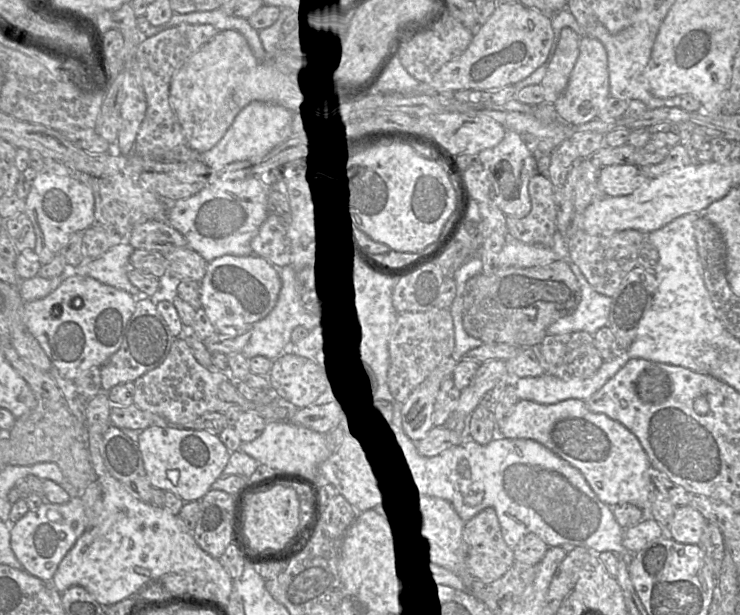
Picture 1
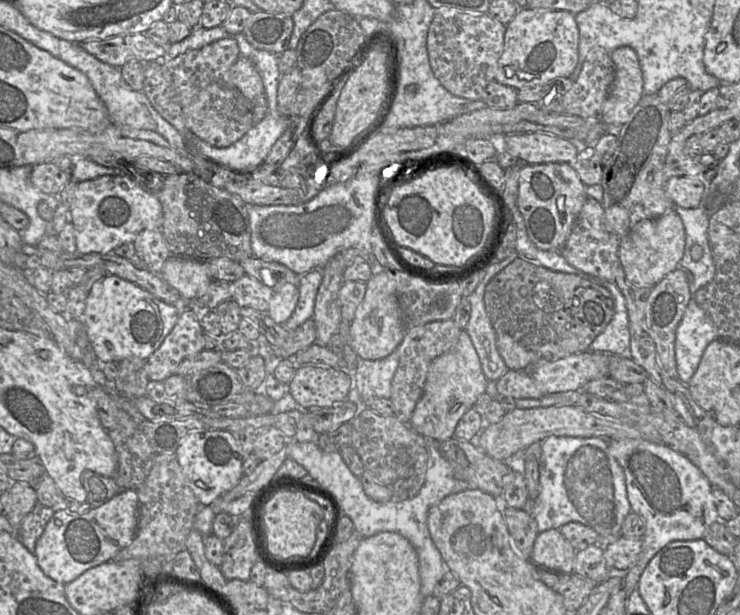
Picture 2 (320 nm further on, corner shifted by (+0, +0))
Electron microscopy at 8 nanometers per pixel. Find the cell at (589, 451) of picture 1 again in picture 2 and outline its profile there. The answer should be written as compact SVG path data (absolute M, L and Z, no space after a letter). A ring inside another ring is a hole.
M642 439L609 440L609 447L623 469L631 512L641 516L646 525L642 551L622 577L622 590L629 598L631 592L637 589L644 569L658 551L673 541L702 539L707 528L721 520L712 484L686 456L665 444Z

